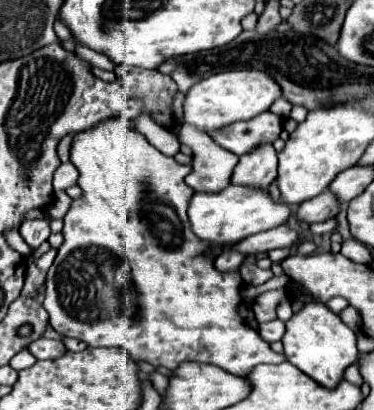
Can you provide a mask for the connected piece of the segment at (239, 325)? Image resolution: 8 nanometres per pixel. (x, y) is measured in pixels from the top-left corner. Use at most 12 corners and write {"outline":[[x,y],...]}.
{"outline":[[130,119],[74,133],[60,335],[242,377],[286,361],[198,259],[190,173]]}

